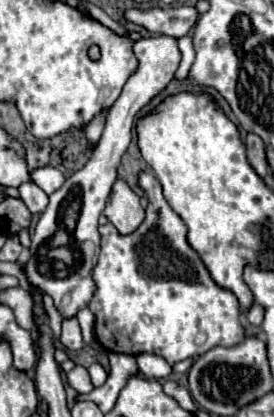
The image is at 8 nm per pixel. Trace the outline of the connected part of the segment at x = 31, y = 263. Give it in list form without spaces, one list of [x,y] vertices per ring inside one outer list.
[[[146,36],[134,42],[134,52],[138,58],[138,70],[128,78],[120,98],[108,110],[106,128],[98,146],[94,148],[86,166],[74,172],[64,182],[64,186],[50,196],[50,204],[42,212],[32,234],[32,256],[26,264],[28,282],[40,286],[46,294],[50,294],[64,318],[76,316],[76,312],[84,308],[92,298],[92,268],[96,266],[100,252],[98,218],[104,212],[112,184],[116,182],[120,160],[132,142],[134,122],[140,110],[172,82],[174,72],[180,64],[180,50],[176,38],[172,36]]]

